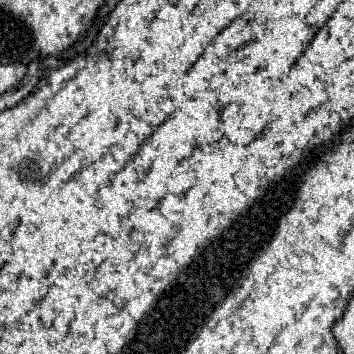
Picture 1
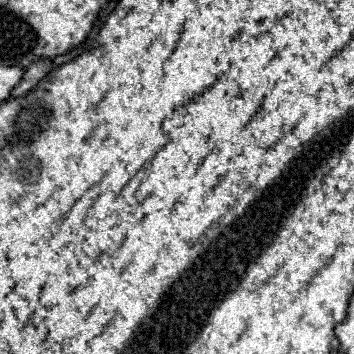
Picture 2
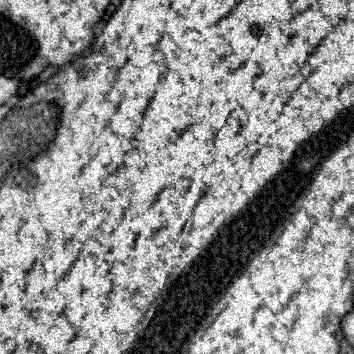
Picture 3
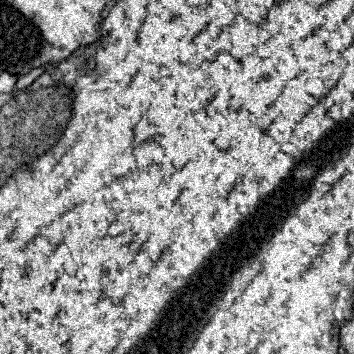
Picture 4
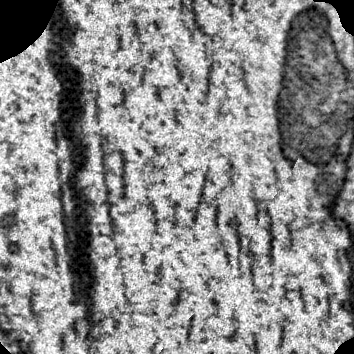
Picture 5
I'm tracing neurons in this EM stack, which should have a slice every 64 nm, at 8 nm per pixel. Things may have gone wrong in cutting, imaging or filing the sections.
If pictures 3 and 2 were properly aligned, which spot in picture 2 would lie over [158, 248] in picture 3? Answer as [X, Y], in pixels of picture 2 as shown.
[161, 240]

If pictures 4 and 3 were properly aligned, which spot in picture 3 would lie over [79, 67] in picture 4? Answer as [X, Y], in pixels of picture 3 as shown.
[76, 75]

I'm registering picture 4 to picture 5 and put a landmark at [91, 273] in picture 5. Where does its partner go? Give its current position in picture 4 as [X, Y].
[299, 174]

